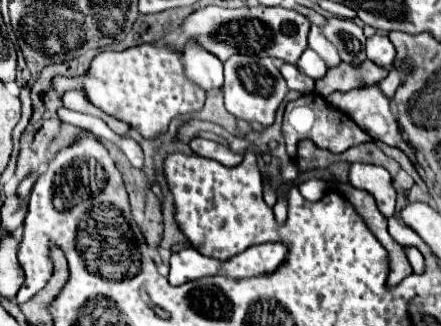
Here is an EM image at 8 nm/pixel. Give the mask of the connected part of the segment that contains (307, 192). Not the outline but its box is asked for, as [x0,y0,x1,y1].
[299,178,328,202]

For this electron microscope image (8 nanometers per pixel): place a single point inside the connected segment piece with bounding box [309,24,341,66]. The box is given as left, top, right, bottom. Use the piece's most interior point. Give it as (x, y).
(317, 41)

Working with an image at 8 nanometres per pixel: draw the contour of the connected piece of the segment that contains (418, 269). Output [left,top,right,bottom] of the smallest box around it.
[407,248,425,274]

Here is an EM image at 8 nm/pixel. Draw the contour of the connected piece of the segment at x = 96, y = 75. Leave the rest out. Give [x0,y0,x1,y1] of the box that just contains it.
[53,42,206,138]

